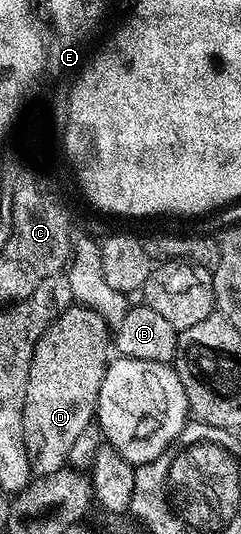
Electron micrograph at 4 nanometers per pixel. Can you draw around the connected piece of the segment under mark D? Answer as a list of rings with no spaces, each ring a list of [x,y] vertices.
[[[77,302],[67,308],[38,338],[30,362],[26,402],[22,410],[24,445],[33,477],[54,474],[65,467],[74,442],[81,436],[82,430],[93,423],[98,394],[102,390],[102,378],[110,363],[108,348],[110,352],[110,327],[107,322],[96,310]]]

